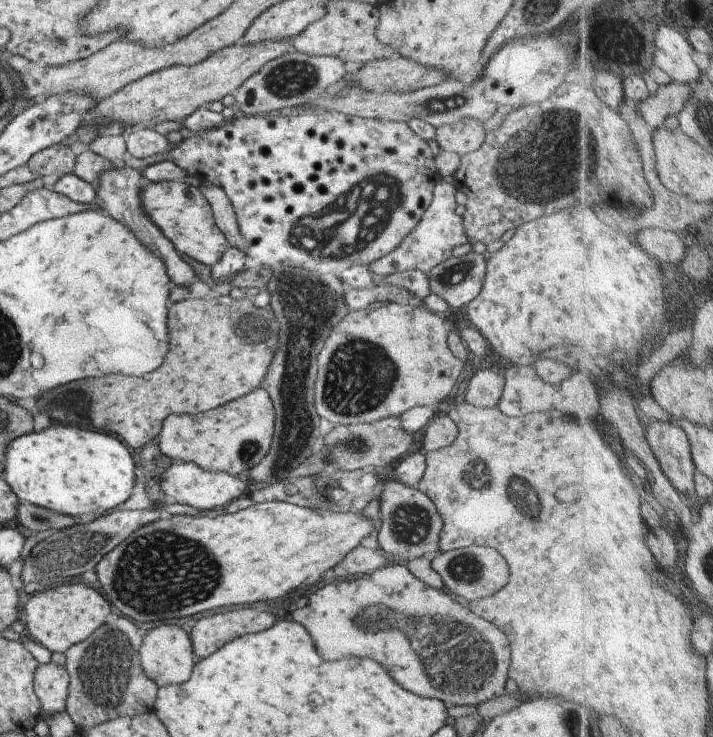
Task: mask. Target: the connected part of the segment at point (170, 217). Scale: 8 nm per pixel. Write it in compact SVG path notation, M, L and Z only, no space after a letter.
M161 181L145 184L140 190L140 207L146 217L167 237L175 250L187 254L189 258L200 262L203 265L211 266L225 252L228 247L226 238L214 223L211 207L205 200L202 192L197 187L189 186L181 181Z

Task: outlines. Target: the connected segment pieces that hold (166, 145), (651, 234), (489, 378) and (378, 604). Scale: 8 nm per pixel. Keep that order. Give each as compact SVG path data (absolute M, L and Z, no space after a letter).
M135 127L124 137L127 155L141 158L141 160L155 154L166 154L175 146L152 127Z
M642 227L636 234L636 241L654 259L678 264L685 258L685 244L675 232L655 227Z
M488 367L479 368L470 376L467 384L464 402L476 407L495 407L500 399L504 385L504 376L493 372Z
M387 564L347 581L331 582L308 595L303 608L293 610L293 622L307 628L315 652L323 660L369 658L383 664L403 690L421 698L439 699L445 706L476 706L506 693L504 682L511 650L505 636L488 620L474 615L464 603L457 603L443 590L434 589L416 579L405 564Z

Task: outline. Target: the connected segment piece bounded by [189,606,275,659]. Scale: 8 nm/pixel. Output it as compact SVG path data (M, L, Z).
M233 608L223 614L203 616L190 628L189 640L192 651L199 658L206 657L225 642L259 630L265 630L273 624L273 616L269 612L261 612L255 608Z

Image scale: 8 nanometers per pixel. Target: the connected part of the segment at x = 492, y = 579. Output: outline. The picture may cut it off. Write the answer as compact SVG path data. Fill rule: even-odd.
M483 546L461 547L450 551L443 551L430 560L431 568L441 577L445 588L457 596L461 596L464 602L491 596L503 584L507 582L507 564L499 556L499 552Z

